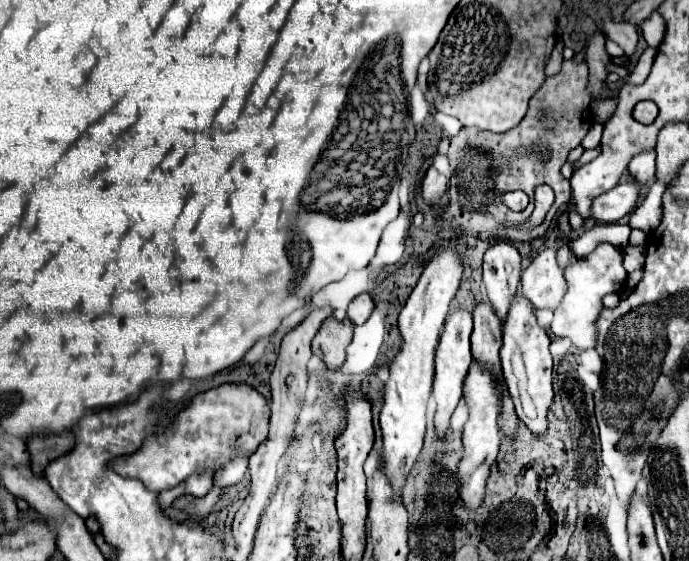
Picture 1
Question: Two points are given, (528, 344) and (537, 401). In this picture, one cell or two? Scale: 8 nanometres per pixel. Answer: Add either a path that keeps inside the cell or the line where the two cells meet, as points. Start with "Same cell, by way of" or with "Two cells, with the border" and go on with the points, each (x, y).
Same cell, by way of (531, 373)

